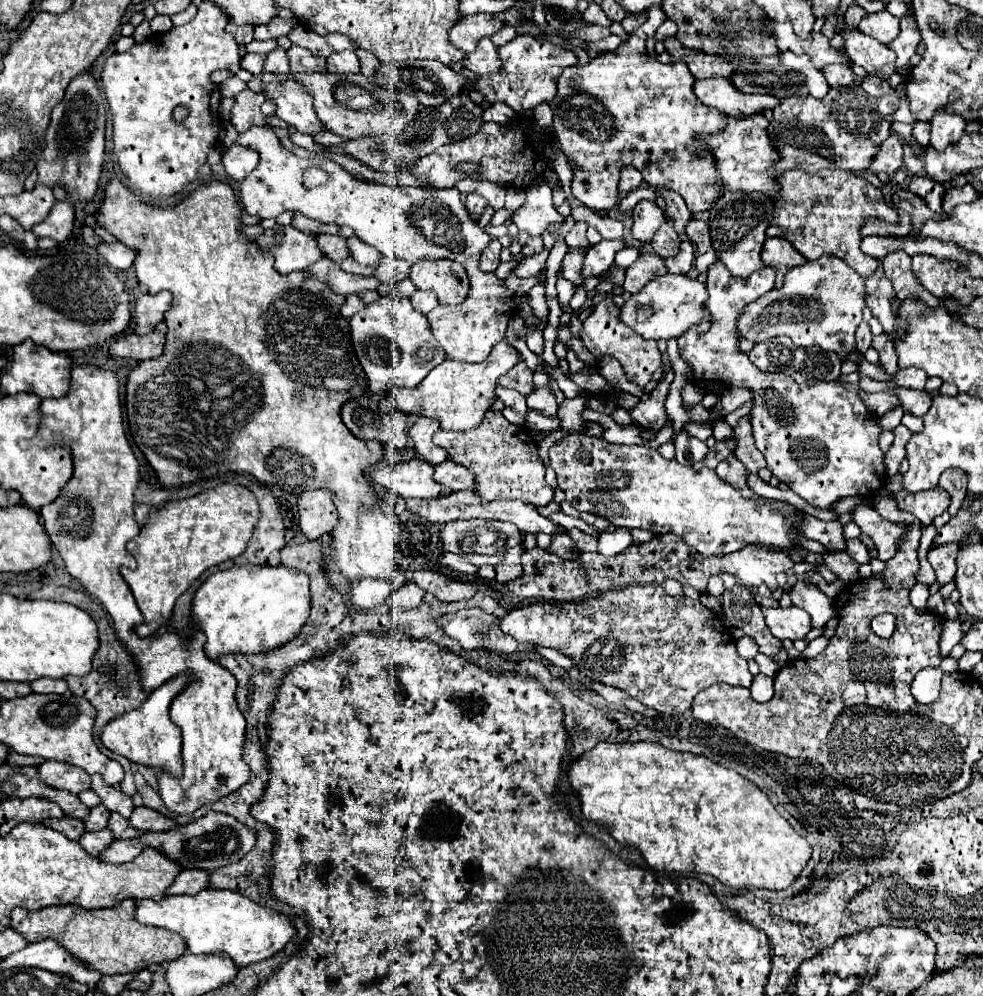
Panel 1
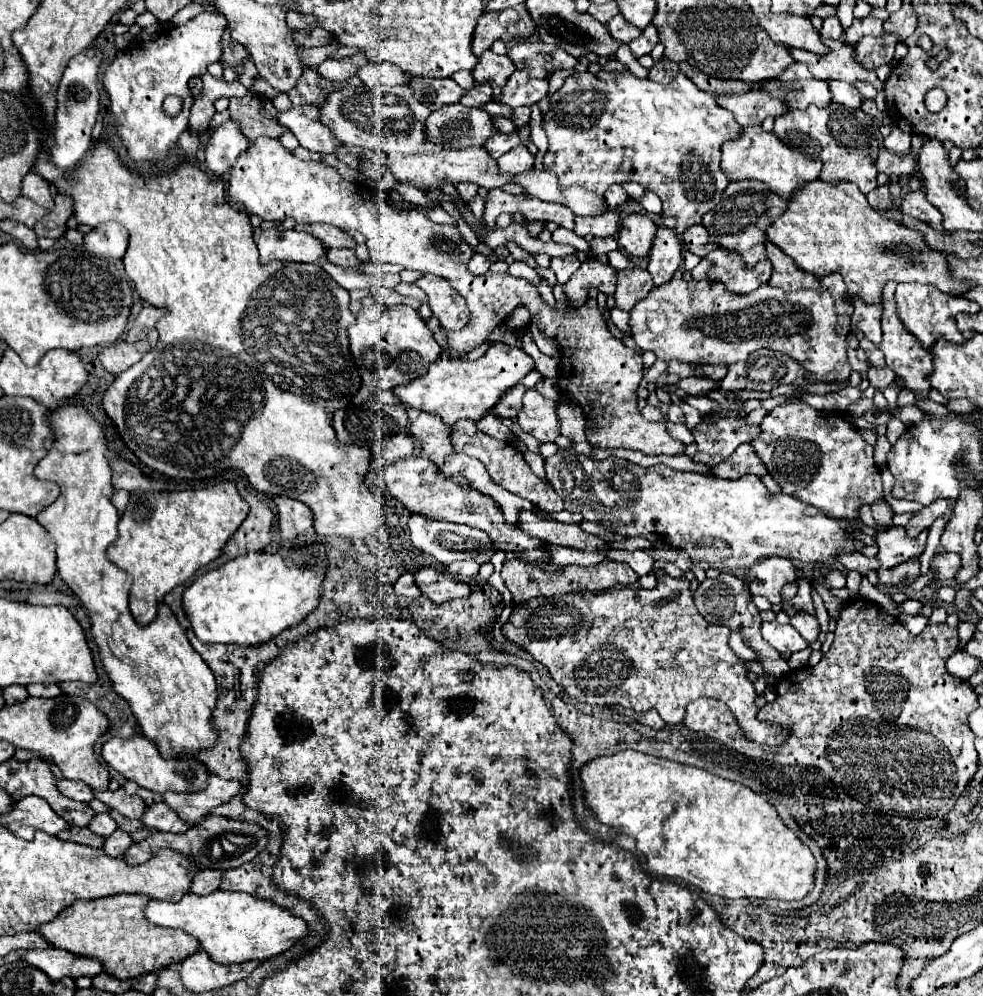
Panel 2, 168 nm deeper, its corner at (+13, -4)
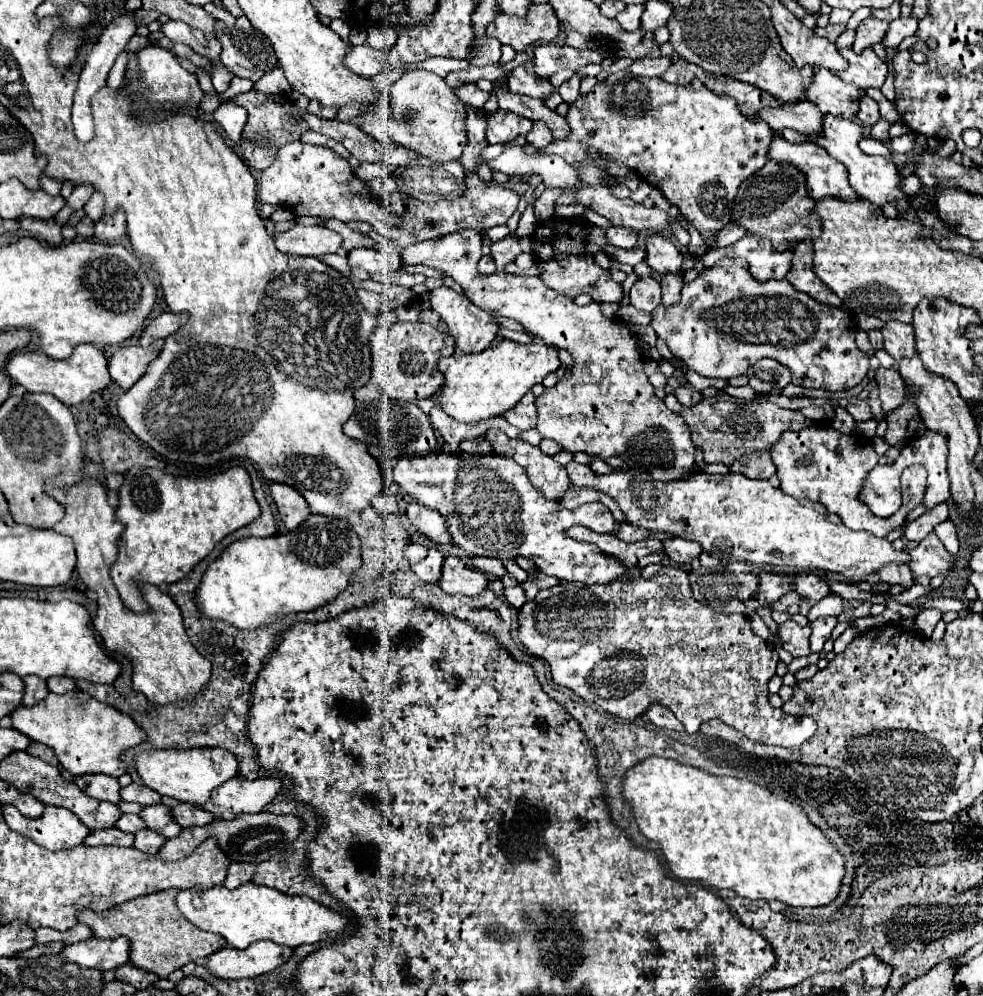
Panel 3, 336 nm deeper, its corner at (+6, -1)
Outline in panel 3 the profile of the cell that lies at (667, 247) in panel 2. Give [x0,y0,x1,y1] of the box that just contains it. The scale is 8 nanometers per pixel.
[662,274,682,306]

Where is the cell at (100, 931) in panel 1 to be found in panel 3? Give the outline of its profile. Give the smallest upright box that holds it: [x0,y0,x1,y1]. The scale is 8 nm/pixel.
[76,890,226,978]

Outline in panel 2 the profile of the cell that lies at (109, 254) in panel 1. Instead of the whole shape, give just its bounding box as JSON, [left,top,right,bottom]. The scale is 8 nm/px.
[85,225,128,259]

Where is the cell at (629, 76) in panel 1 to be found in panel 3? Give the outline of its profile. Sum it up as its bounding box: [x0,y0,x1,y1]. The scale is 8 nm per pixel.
[542,72,772,240]

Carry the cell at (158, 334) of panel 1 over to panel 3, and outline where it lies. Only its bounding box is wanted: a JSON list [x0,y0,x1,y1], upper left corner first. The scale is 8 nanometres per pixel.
[108,340,162,390]

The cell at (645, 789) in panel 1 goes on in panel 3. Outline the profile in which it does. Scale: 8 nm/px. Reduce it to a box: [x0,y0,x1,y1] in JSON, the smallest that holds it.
[622,756,844,906]

